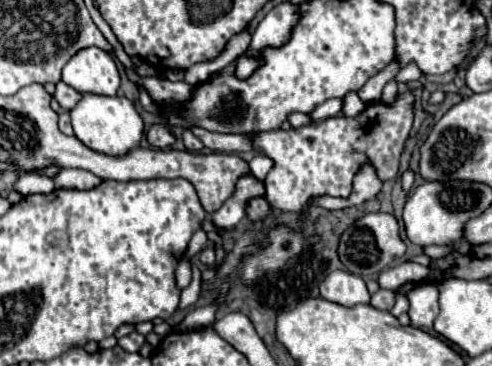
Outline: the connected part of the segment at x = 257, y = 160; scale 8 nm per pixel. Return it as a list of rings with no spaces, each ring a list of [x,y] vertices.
[[[256,154],[252,160],[250,160],[250,168],[252,168],[252,174],[258,178],[258,180],[264,180],[266,174],[270,172],[270,168],[274,166],[274,162],[266,156],[266,154]]]

